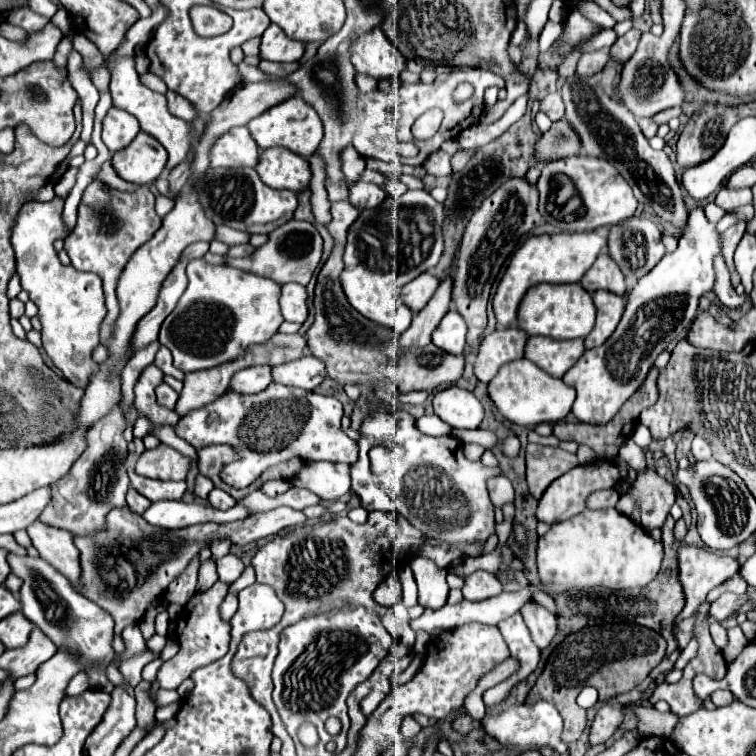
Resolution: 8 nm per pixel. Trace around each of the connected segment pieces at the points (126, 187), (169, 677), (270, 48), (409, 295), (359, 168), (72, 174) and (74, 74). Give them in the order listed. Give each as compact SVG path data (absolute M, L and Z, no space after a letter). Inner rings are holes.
M110 161L102 163L102 167L100 167L100 171L94 175L94 179L102 181L102 183L108 185L110 189L118 189L118 191L132 191L132 189L138 187L138 185L134 185L134 183L128 183L128 181L120 179L118 173L114 171L114 167L110 165Z
M218 581L214 587L210 587L204 593L196 593L190 603L182 611L182 625L178 627L178 643L180 651L170 659L170 661L160 661L154 659L142 669L142 679L144 681L154 681L158 679L160 687L164 689L178 689L178 685L190 677L190 673L202 665L208 665L212 661L218 661L228 653L228 641L230 641L230 623L220 617L220 605L228 593L228 585ZM160 667L160 669L158 669ZM158 671L158 677L156 677Z
M270 25L264 35L262 35L262 45L260 45L260 57L268 61L298 61L304 53L304 43L294 41L278 29L278 25Z
M422 273L416 279L412 279L410 283L404 285L402 289L402 301L412 309L412 313L418 313L426 307L426 303L432 299L432 295L436 293L440 281L432 275L432 273Z
M348 145L342 153L340 153L340 165L342 165L342 173L346 175L348 183L356 183L360 173L364 171L366 163L364 163L364 157L352 147Z
M68 167L68 171L62 175L62 179L54 185L54 191L56 191L56 195L58 197L66 197L68 195L68 191L74 187L74 183L76 183L76 175L78 175L78 167Z
M72 51L68 57L68 71L70 71L70 81L76 93L82 99L82 113L84 113L84 129L82 129L82 139L84 143L90 143L92 135L92 121L94 121L94 107L98 103L98 89L90 81L88 73L82 69L82 55L78 51Z

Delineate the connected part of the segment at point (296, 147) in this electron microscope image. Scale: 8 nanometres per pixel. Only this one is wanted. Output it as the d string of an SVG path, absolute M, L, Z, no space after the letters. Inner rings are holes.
M290 97L274 107L270 107L268 111L264 111L262 115L254 117L248 123L248 129L254 137L254 141L258 143L260 149L270 149L270 147L284 147L290 149L296 155L302 157L310 157L312 153L316 153L320 141L322 141L322 123L318 113L314 113L314 109L302 101L300 97Z

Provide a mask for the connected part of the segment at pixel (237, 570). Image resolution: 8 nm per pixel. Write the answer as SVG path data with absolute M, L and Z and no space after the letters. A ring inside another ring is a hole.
M230 553L222 559L218 559L216 565L218 565L218 575L240 575L244 571L242 561L236 555L230 555Z

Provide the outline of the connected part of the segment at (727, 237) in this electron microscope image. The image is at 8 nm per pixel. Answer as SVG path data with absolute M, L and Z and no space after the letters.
M738 223L730 229L726 229L722 233L722 255L724 255L724 261L726 261L726 267L730 271L730 277L732 277L732 285L738 285L740 283L740 277L734 269L734 263L732 263L732 255L734 255L734 249L738 247L742 235L744 235L744 229L746 229L746 223Z

